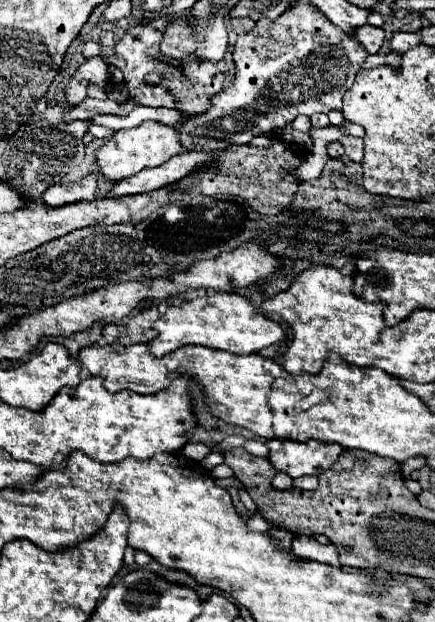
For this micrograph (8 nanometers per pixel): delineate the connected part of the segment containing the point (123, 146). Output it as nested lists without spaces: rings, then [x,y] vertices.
[[[146,120],[136,128],[130,130],[118,130],[98,152],[98,166],[100,166],[100,174],[104,174],[108,180],[118,182],[122,178],[134,176],[136,172],[140,172],[142,168],[150,166],[160,166],[164,162],[168,162],[172,156],[182,152],[182,144],[180,144],[180,132],[174,126],[162,124],[162,122],[154,122],[154,120]]]

